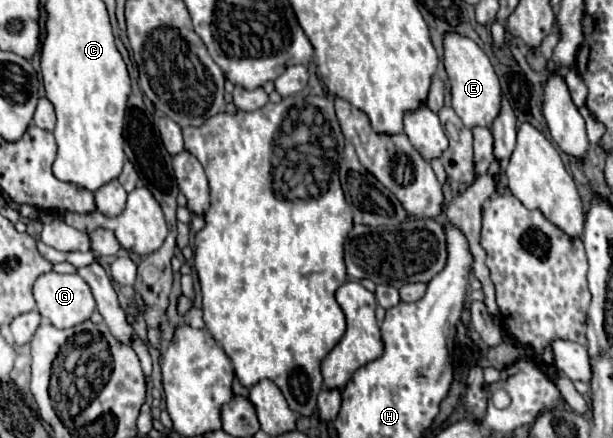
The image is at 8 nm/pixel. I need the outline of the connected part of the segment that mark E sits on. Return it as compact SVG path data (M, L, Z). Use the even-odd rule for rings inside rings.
M445 32L443 48L445 48L443 62L453 94L453 110L467 128L493 126L493 120L501 110L501 86L489 56L479 48L475 40L467 36L457 36L457 32Z

